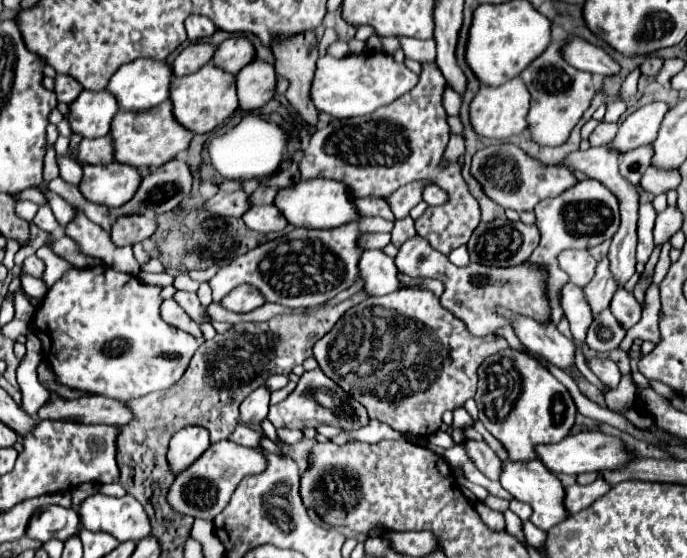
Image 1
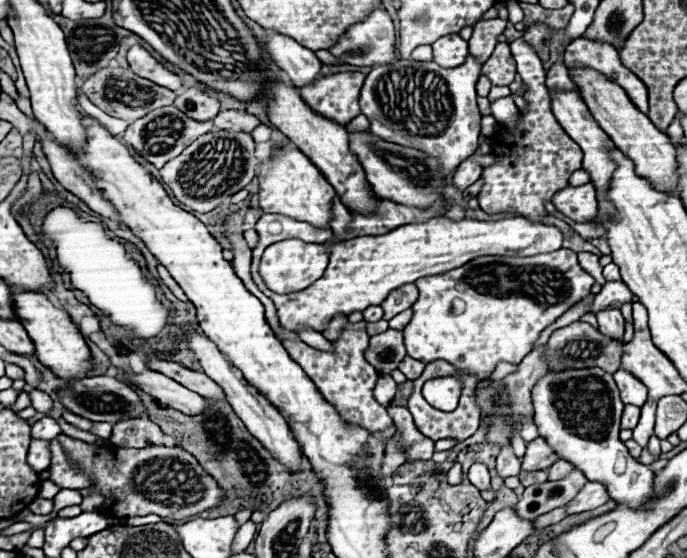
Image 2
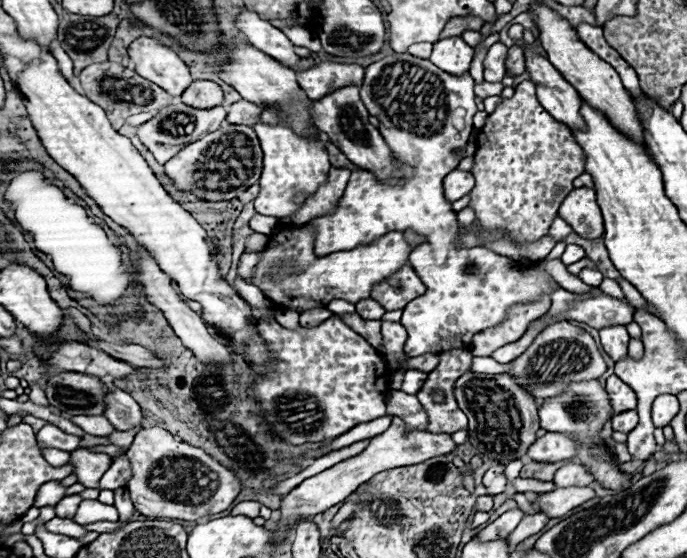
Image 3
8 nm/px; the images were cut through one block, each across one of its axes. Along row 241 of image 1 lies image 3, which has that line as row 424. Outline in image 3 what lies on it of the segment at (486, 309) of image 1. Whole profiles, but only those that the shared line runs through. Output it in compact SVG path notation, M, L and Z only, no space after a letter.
M400 390L390 392L390 400L388 400L388 414L400 416L408 428L418 428L424 430L428 424L428 416L422 408L422 404L418 402L416 396L404 394Z

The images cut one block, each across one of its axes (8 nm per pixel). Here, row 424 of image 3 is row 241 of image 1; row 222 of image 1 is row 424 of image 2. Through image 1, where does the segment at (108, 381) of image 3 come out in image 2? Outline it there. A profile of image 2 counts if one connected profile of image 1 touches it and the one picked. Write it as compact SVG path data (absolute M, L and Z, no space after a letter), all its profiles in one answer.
M136 418L120 420L120 424L114 424L110 442L122 448L144 448L148 444L166 444L166 436L152 420Z

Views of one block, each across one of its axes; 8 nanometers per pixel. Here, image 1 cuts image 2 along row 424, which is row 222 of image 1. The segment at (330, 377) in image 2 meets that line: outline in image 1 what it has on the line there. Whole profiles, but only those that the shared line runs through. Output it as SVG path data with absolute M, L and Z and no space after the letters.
M362 216L358 222L344 224L344 226L330 228L330 230L294 228L292 232L288 232L288 234L276 238L276 240L270 240L270 242L254 248L252 252L246 252L244 256L238 256L234 262L222 266L218 270L218 274L210 280L212 302L218 304L232 288L236 288L240 284L254 284L264 294L266 302L276 302L276 304L282 304L286 308L312 308L312 306L324 304L324 302L332 300L338 292L350 288L358 280L358 260L360 260L360 254L362 254L362 250L358 248L360 234L364 234L364 232L390 232L392 226L394 224L384 220L384 218Z

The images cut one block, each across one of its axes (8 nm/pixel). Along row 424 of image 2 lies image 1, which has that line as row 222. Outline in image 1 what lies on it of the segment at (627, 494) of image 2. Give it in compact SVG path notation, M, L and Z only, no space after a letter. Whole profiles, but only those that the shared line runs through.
M582 180L576 186L572 186L568 192L556 196L556 198L548 198L542 200L536 208L536 226L540 230L540 246L532 252L532 256L528 258L528 262L540 264L546 270L546 296L549 299L550 318L552 324L558 324L564 316L562 306L560 305L561 289L569 276L558 268L556 264L556 256L564 250L564 248L592 248L602 244L604 240L610 240L618 226L620 226L620 212L618 212L618 198L598 180Z

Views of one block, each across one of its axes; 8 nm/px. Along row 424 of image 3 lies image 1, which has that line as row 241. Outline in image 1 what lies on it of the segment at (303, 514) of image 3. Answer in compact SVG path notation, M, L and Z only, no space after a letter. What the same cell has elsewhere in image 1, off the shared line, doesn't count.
M408 216L404 220L396 220L394 222L394 229L391 231L391 240L390 242L400 248L406 240L414 238L416 236L416 228L414 228L414 220Z

